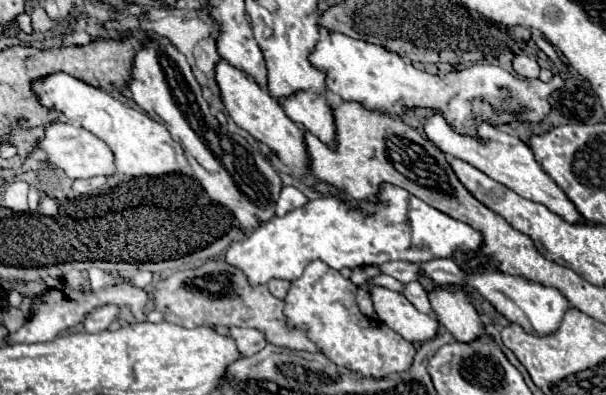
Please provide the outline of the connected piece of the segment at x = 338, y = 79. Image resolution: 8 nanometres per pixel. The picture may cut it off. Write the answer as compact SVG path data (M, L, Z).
M329 32L327 38L319 40L309 54L309 62L313 68L327 74L327 88L343 100L359 100L365 108L389 114L397 114L401 108L427 106L443 112L447 122L455 124L459 132L471 132L475 120L487 120L489 124L499 126L515 120L515 116L523 116L529 122L539 122L549 112L549 94L563 88L559 74L549 82L541 82L539 78L525 80L491 64L473 64L445 76L427 74L425 70L403 62L397 54L387 52L383 46L355 40L341 32Z

